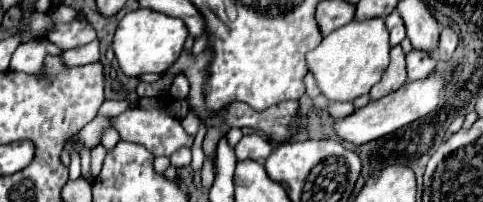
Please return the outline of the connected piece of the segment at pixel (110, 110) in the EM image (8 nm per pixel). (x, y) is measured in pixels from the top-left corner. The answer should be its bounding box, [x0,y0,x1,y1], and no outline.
[97,100,129,116]

